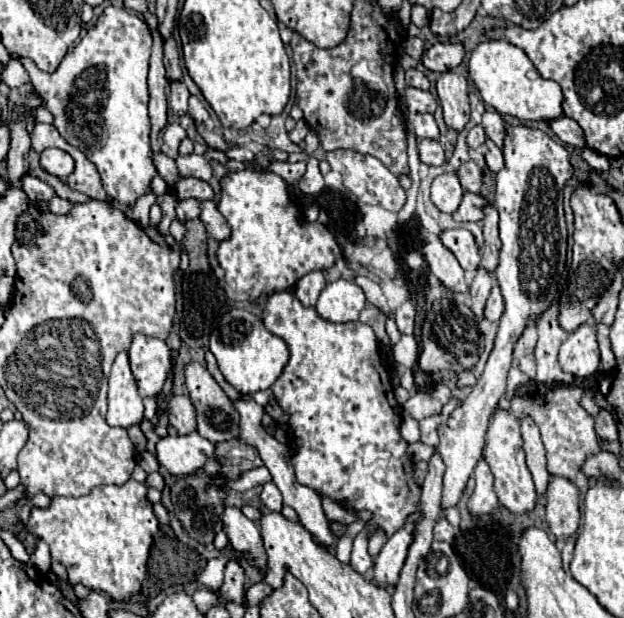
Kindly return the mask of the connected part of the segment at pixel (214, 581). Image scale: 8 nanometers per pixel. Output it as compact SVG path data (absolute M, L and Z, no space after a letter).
M231 550L228 554L225 554L224 557L210 559L210 561L208 561L208 565L204 567L204 571L196 575L194 583L206 585L208 589L218 591L218 589L220 589L220 585L222 585L222 573L224 573L224 567L226 567L226 564L232 559L241 561L243 557L240 553Z

